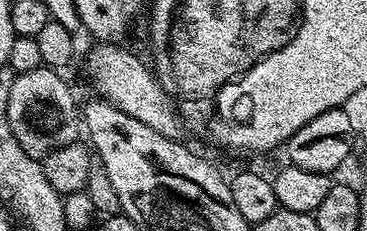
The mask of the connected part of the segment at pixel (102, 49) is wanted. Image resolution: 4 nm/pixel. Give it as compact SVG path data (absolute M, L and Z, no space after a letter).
M98 42L90 46L84 56L85 63L89 66L89 79L97 86L96 94L105 102L123 109L127 117L143 121L143 125L155 129L155 133L163 133L163 137L168 139L180 140L181 117L177 113L172 97L161 88L160 81L156 79L158 76L145 68L144 61L135 52L121 46L125 45Z

